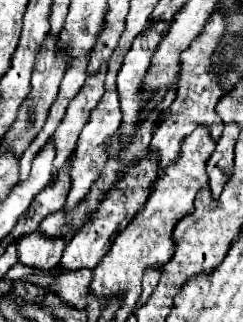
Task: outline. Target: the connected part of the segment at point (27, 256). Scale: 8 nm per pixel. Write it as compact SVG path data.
M42 232L24 234L18 242L20 246L20 262L36 268L52 268L58 258L62 258L62 250L66 248L66 236L46 236Z

